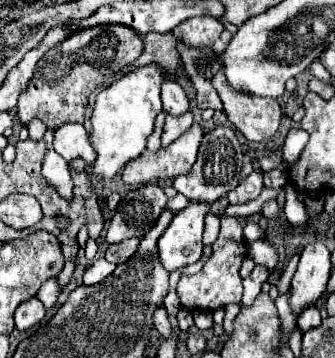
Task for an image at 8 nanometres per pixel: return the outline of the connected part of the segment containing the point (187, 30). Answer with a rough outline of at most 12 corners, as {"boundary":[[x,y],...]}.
{"boundary":[[193,17],[173,29],[177,41],[213,47],[223,25],[215,17]]}

